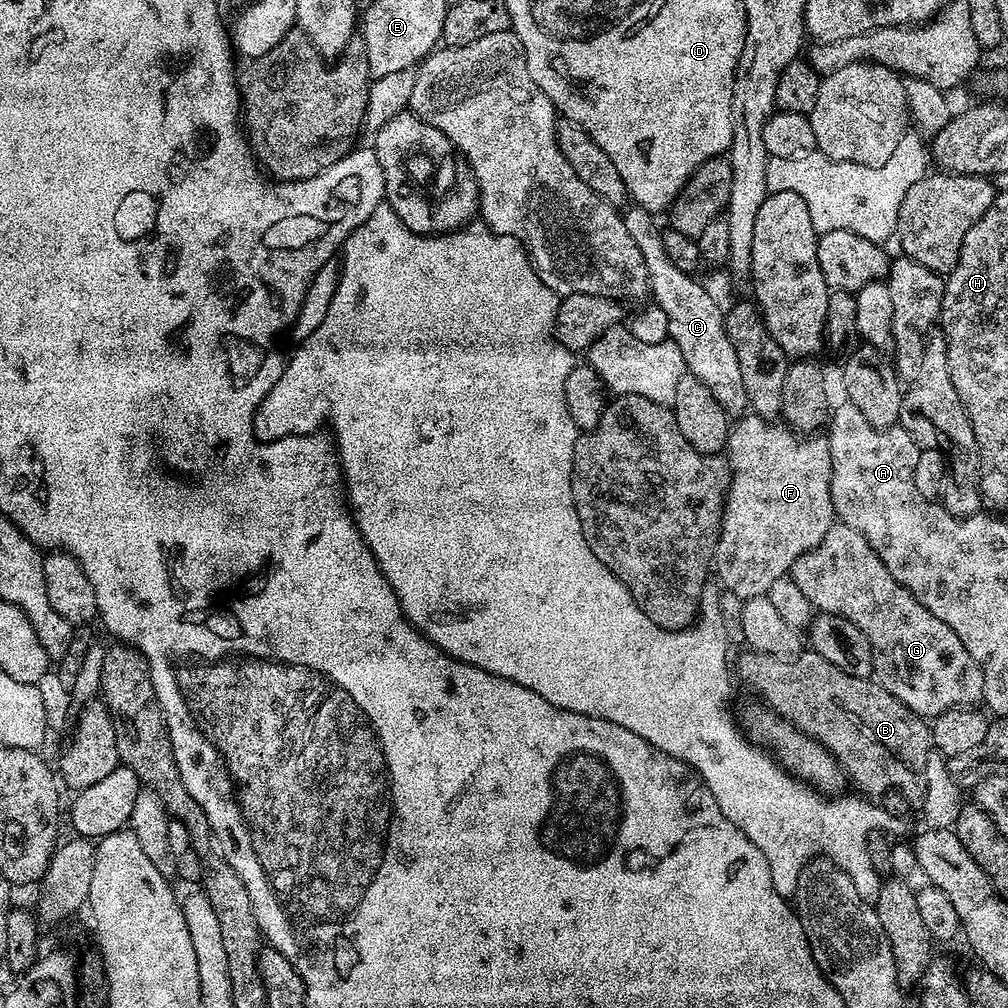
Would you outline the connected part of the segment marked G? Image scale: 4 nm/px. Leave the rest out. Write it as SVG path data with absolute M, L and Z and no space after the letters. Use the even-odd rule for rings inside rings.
M833 523L819 546L796 559L790 575L794 582L798 582L802 594L810 598L816 612L844 616L866 634L872 651L875 679L910 710L925 718L935 718L951 708L967 708L983 701L982 670L978 662L970 658L970 650L962 646L962 638L958 638L942 618L934 618L934 614L930 614L930 610L926 610L926 606L906 590L906 586L896 581L894 574L882 566L882 558L874 554L873 547L853 527Z

